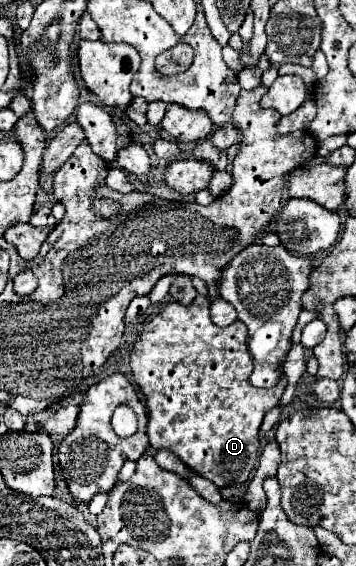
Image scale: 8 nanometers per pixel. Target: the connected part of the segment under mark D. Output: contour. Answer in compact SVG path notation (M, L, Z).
M196 296L190 306L172 302L160 314L156 314L148 322L146 332L142 332L134 342L134 352L130 358L132 376L148 406L146 434L152 448L168 448L188 468L214 482L218 488L244 484L248 480L258 460L258 432L262 418L270 408L280 404L280 396L286 388L286 382L280 382L276 388L254 388L250 384L248 378L252 374L252 358L246 338L248 330L242 322L234 322L226 328L216 326L210 320L210 300L206 296Z

